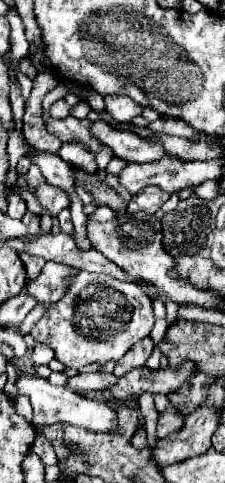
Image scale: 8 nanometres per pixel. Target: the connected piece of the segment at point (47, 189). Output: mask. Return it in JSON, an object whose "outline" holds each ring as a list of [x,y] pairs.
{"outline":[[[46,183],[42,187],[36,187],[34,191],[36,191],[36,197],[40,199],[42,207],[46,207],[52,217],[56,217],[62,209],[70,207],[70,197],[60,187],[54,187],[54,185]]]}

